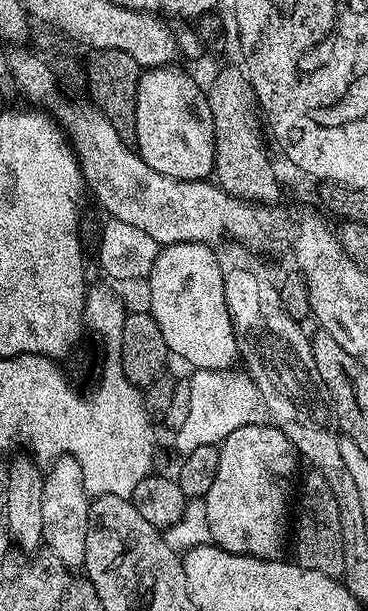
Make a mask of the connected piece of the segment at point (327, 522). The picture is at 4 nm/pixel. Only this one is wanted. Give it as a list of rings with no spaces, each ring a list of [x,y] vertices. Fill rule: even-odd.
[[[309,472],[309,475],[301,482],[301,499],[295,502],[295,521],[291,526],[291,550],[295,555],[297,565],[305,570],[323,572],[329,578],[340,579],[343,575],[343,537],[339,524],[339,504],[335,500],[335,492],[327,484],[322,474]]]

